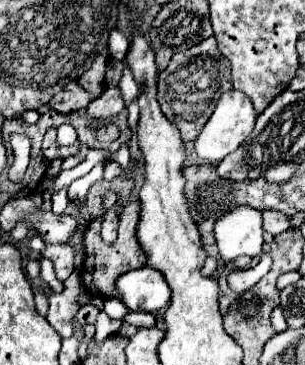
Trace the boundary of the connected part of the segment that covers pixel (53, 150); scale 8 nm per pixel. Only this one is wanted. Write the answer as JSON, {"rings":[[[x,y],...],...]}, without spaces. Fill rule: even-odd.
{"rings":[[[48,129],[46,137],[44,137],[44,143],[42,143],[42,153],[46,159],[54,159],[54,157],[70,157],[74,153],[78,153],[78,147],[80,143],[74,143],[70,147],[62,147],[58,141],[56,141],[56,129]]]}

